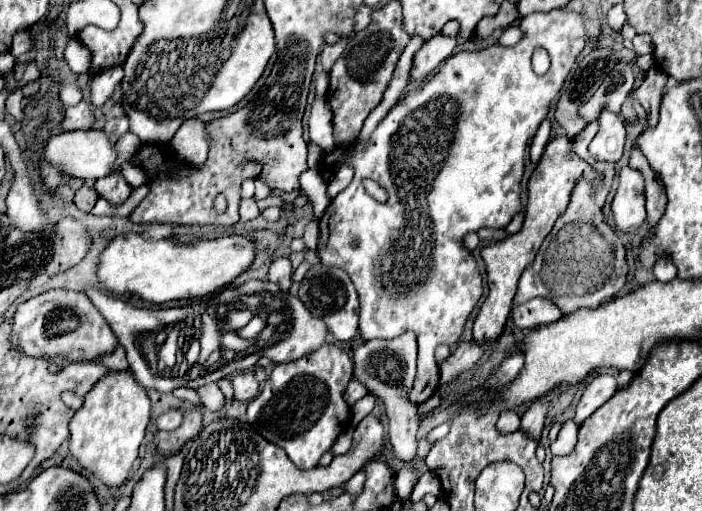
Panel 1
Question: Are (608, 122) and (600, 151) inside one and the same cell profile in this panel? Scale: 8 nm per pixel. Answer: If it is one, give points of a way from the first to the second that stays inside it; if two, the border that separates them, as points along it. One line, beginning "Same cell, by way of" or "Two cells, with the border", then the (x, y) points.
Same cell, by way of (604, 137)

